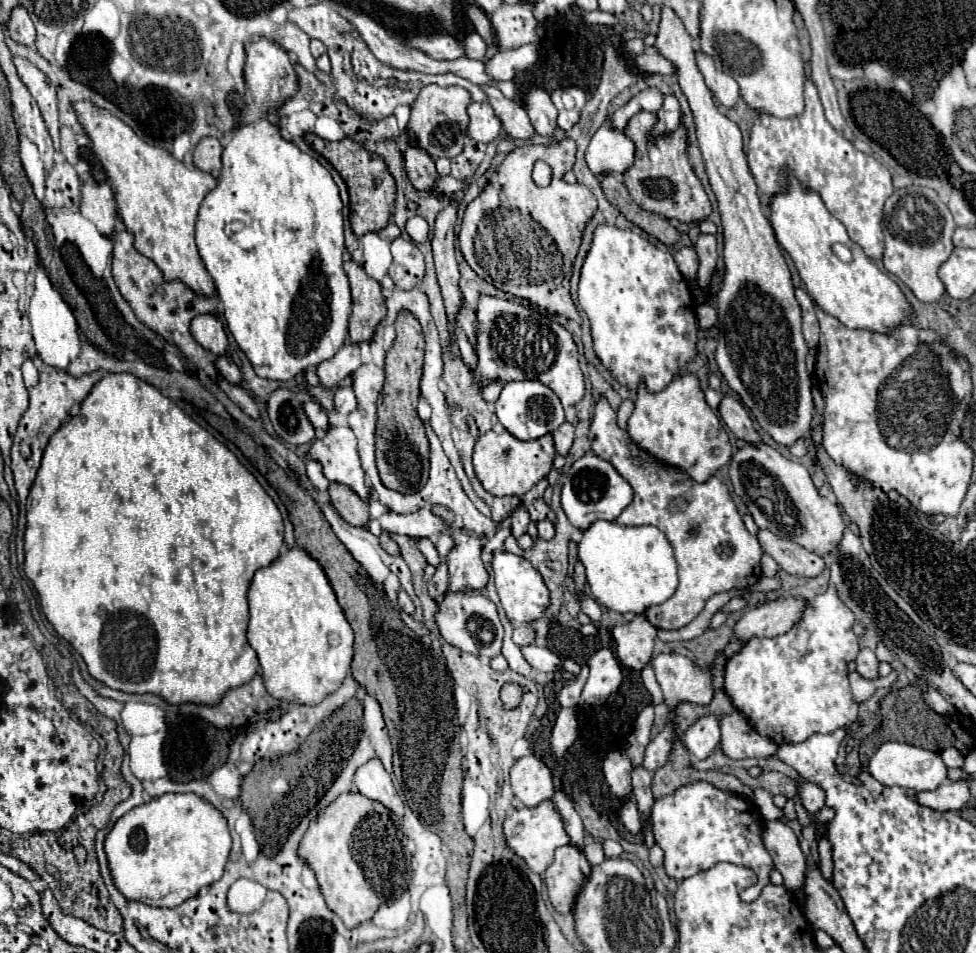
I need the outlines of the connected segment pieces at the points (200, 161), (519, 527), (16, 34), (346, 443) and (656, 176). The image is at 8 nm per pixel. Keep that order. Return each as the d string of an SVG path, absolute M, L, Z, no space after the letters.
M202 138L194 148L194 166L202 172L218 172L222 168L222 144L218 138Z
M518 504L518 506L514 508L514 516L512 516L512 534L514 534L516 538L520 538L520 536L526 532L528 522L530 522L528 510L526 510L522 504Z
M22 4L14 6L12 14L10 14L10 22L8 22L8 30L10 30L10 36L20 42L20 44L26 44L26 46L32 46L34 44L34 38L36 38L36 30L34 30L34 24L26 12L26 8Z
M332 426L322 440L318 438L314 442L310 458L322 462L324 474L330 482L346 484L354 488L362 500L370 500L370 488L366 484L360 458L356 456L356 436L348 426Z
M642 110L642 112L634 114L626 126L626 134L636 142L636 148L638 148L634 168L630 168L630 172L624 172L626 188L630 190L632 200L648 212L654 212L654 214L670 218L670 220L686 222L686 224L702 222L712 212L712 204L708 200L704 186L700 184L698 176L694 174L688 152L686 152L688 130L682 122L678 130L674 130L670 134L662 134L660 138L650 142L654 124L656 124L656 112Z

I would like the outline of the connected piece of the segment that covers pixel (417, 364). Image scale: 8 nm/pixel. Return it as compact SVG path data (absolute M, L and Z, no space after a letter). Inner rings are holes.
M402 310L396 318L396 340L386 352L386 382L378 396L378 424L376 424L376 464L382 482L388 488L410 494L418 492L426 484L428 472L428 438L422 420L416 412L416 400L420 394L424 360L424 334L420 322L412 312ZM414 480L414 484L406 484Z

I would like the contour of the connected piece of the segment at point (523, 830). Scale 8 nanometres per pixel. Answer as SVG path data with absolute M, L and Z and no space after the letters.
M544 800L542 804L538 804L534 808L514 808L504 820L504 834L506 834L508 846L518 856L522 856L526 860L526 864L538 874L542 874L552 864L554 850L570 842L570 836L566 834L562 816L556 810L552 800Z

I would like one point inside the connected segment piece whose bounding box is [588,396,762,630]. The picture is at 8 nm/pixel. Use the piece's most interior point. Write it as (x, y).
(715, 553)

